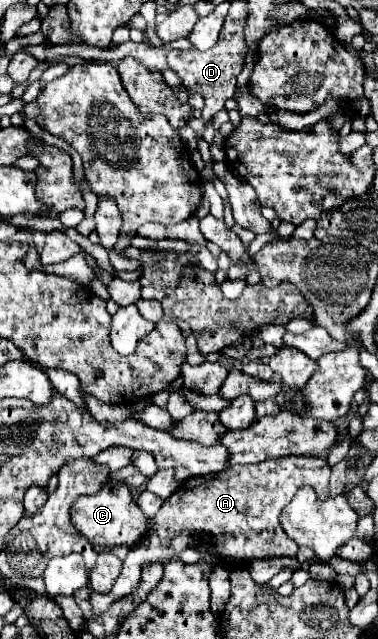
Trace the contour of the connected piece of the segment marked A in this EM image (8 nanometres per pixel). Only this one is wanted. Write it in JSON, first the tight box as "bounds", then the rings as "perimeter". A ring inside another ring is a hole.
{"bounds":[91,458,331,614],"perimeter":[[[273,458],[273,460],[265,460],[259,464],[243,464],[243,466],[233,466],[233,468],[225,468],[223,472],[217,474],[205,474],[205,476],[197,476],[197,478],[187,478],[181,488],[165,500],[165,504],[161,506],[161,510],[149,520],[149,532],[147,532],[147,540],[143,542],[143,538],[137,542],[137,546],[133,546],[123,562],[123,570],[119,574],[119,578],[115,580],[111,592],[105,594],[91,594],[91,606],[93,610],[97,610],[97,614],[103,614],[105,610],[109,610],[109,604],[131,594],[137,588],[142,569],[147,562],[167,562],[169,558],[175,558],[175,554],[179,554],[183,548],[193,546],[193,538],[189,538],[189,534],[193,534],[193,530],[205,530],[211,532],[217,538],[217,550],[221,550],[221,562],[231,564],[231,566],[241,566],[247,564],[251,560],[257,558],[275,558],[275,556],[295,556],[297,554],[297,544],[283,532],[281,524],[279,524],[279,514],[283,510],[285,504],[291,502],[291,498],[295,496],[295,492],[301,486],[313,486],[317,490],[317,498],[329,498],[329,476],[331,476],[331,468],[325,460],[321,458]]]}

